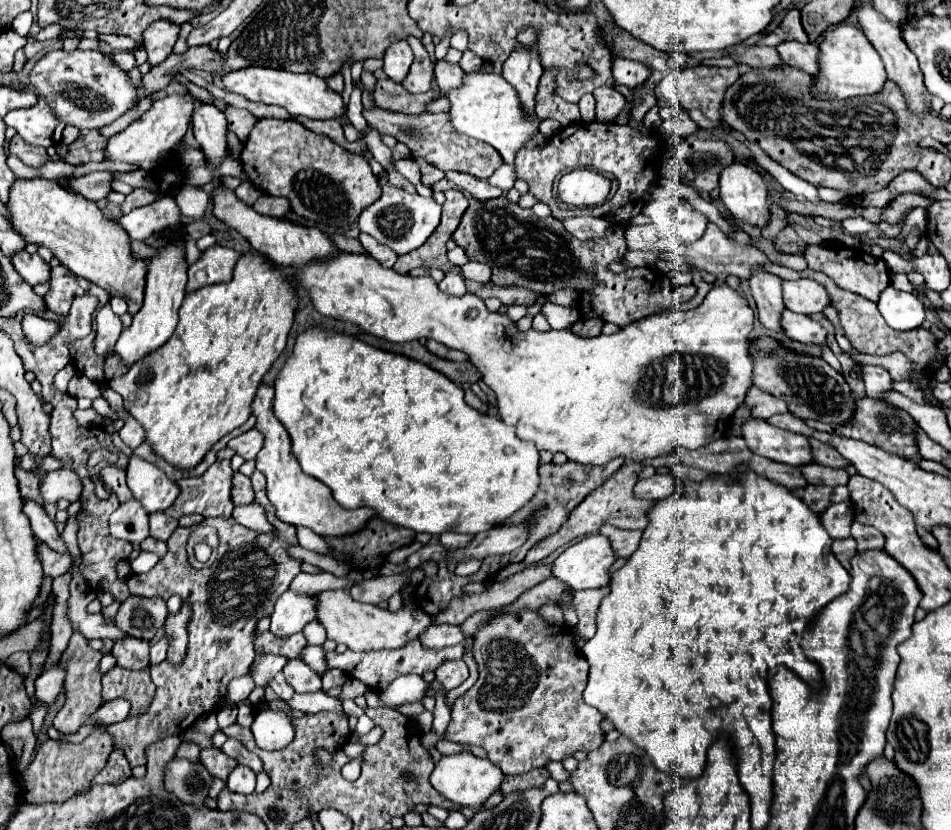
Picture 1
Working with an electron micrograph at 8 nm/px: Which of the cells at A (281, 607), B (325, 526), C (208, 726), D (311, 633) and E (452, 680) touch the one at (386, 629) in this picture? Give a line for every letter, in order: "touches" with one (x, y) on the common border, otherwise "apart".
A: touches (315, 606)
B: apart
C: apart
D: touches (322, 626)
E: apart

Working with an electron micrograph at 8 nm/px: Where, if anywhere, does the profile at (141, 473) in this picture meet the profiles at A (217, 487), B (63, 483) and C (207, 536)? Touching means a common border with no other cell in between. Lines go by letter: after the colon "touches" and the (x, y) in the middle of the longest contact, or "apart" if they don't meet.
A: touches (177, 495)
B: apart
C: apart

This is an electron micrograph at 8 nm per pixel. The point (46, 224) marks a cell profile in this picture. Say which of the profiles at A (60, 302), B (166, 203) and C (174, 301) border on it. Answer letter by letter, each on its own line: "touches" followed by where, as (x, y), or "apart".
A: touches (86, 279)
B: touches (125, 229)
C: touches (144, 289)

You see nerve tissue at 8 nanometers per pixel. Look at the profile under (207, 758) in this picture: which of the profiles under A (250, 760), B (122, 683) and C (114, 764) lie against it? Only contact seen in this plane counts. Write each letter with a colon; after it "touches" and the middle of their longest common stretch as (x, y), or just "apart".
A: touches (229, 756)
B: apart
C: apart

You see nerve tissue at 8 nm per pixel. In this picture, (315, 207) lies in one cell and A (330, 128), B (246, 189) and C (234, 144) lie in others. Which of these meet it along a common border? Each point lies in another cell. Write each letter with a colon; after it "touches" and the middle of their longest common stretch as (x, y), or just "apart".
A: touches (319, 133)
B: touches (255, 186)
C: touches (241, 152)

